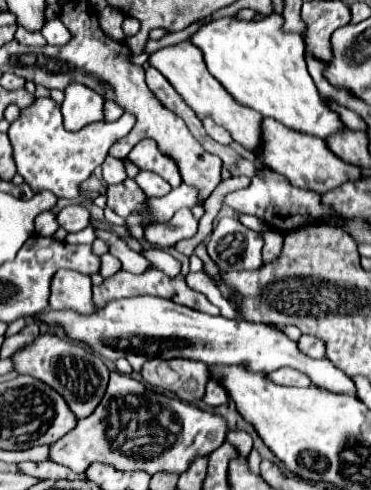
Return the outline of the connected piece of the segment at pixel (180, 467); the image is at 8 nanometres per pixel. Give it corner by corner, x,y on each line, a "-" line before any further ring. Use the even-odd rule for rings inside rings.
113,371
107,393
97,409
81,419
69,435
51,445
51,461
75,473
83,473
91,463
111,463
121,471
145,469
147,473
183,473
195,455
215,451
227,437
227,423
209,411
189,405
177,397
157,393
131,375

